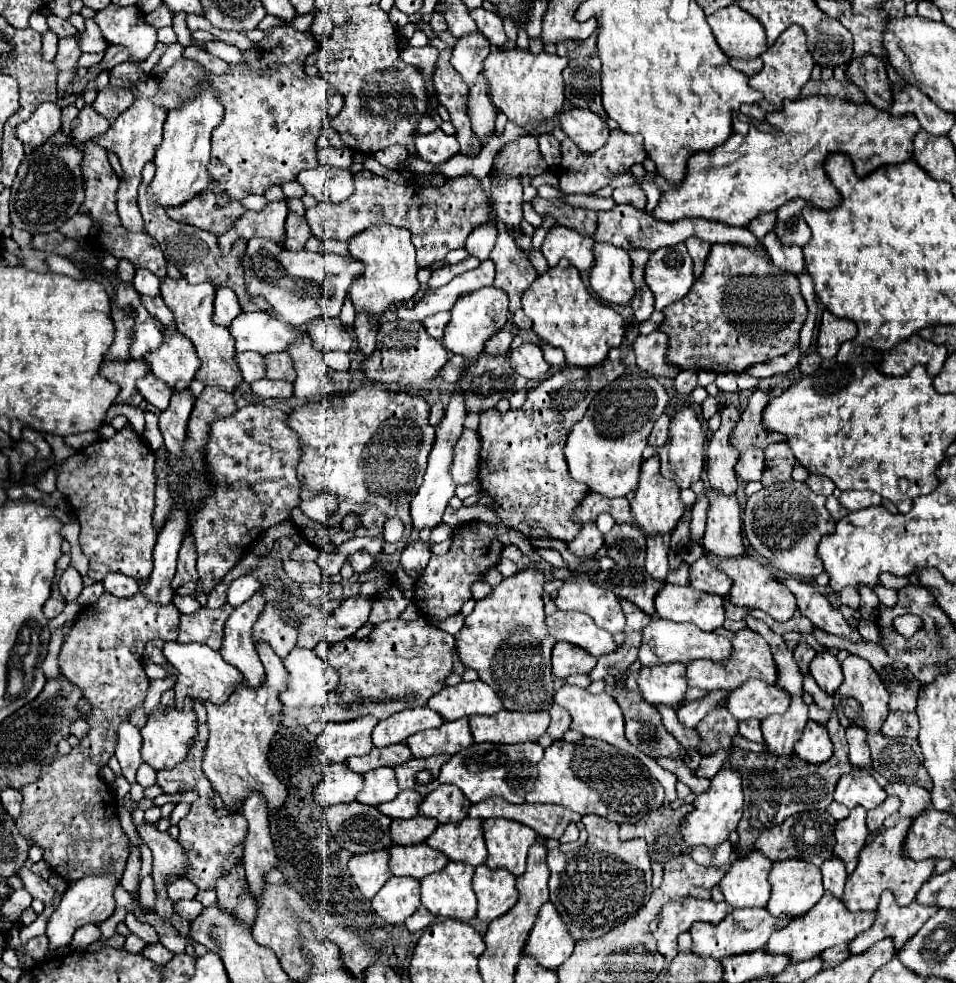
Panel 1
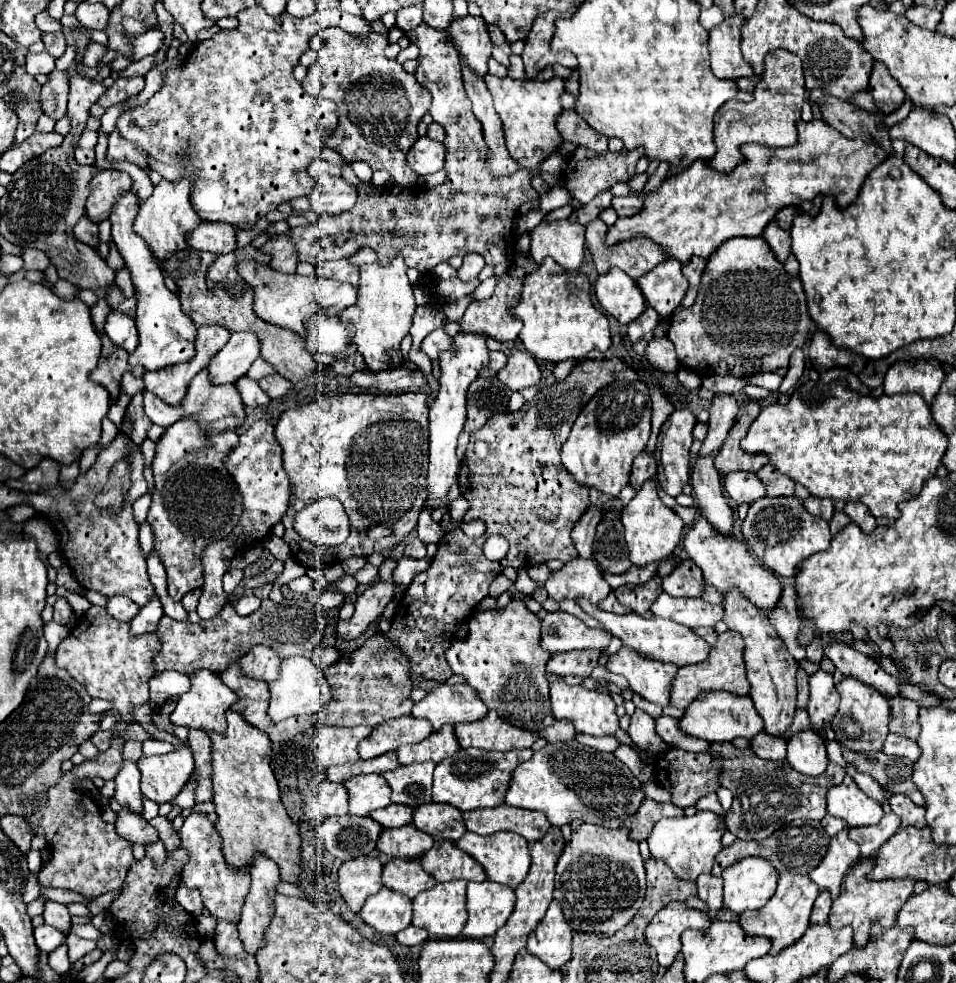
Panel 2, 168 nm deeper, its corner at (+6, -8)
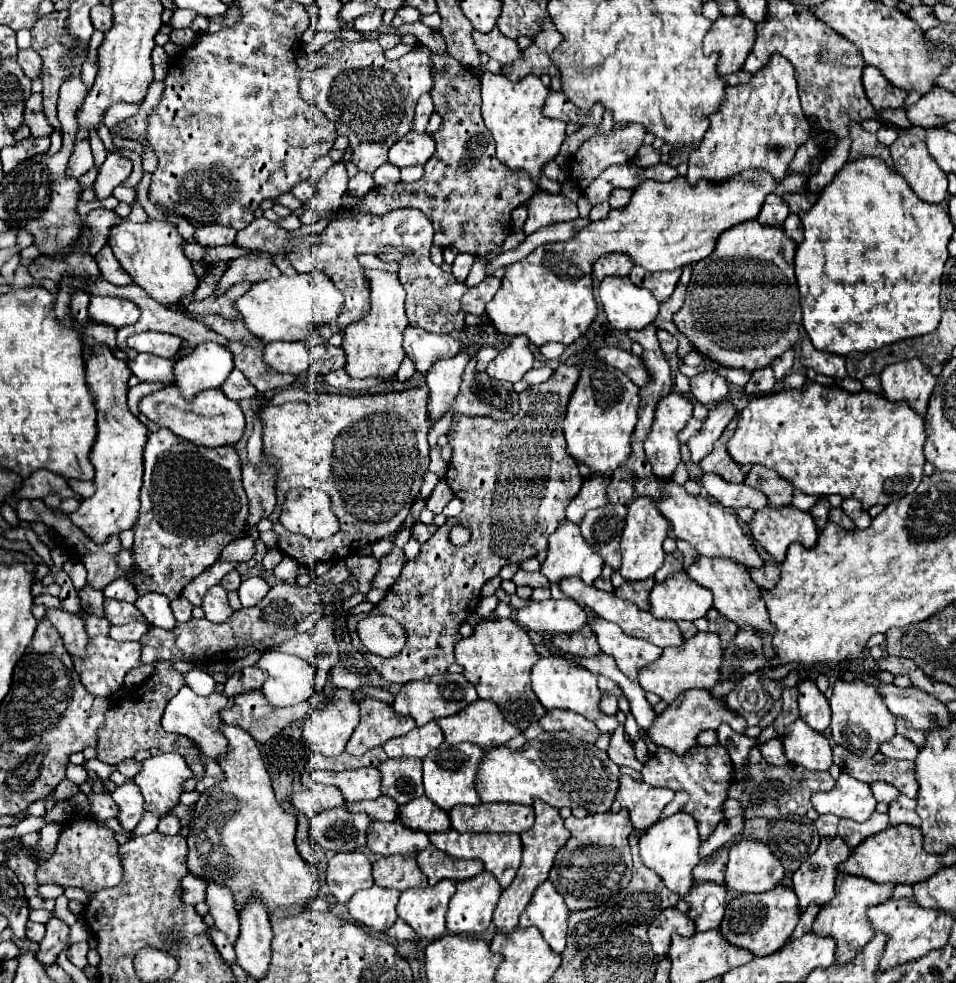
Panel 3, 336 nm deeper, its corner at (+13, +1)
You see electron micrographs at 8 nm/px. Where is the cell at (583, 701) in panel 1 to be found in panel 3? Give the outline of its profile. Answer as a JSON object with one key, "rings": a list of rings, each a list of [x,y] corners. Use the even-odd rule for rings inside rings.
{"rings":[[[547,656],[547,658],[539,658],[539,662],[533,666],[531,670],[531,686],[535,696],[539,698],[539,702],[547,708],[565,708],[571,712],[577,712],[581,716],[585,716],[587,720],[593,720],[599,728],[601,734],[613,734],[615,728],[619,726],[615,716],[607,716],[599,710],[599,700],[601,700],[601,692],[597,688],[597,676],[587,672],[585,668],[581,668],[579,664],[563,658],[563,656]]]}

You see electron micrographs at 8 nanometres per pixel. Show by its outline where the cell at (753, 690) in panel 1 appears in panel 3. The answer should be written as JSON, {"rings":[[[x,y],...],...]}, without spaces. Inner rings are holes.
{"rings":[[[689,690],[689,692],[681,692],[681,696],[677,696],[677,700],[673,704],[669,704],[659,716],[657,720],[653,720],[653,728],[649,728],[647,736],[653,744],[669,748],[673,752],[677,752],[679,756],[683,756],[689,748],[693,748],[697,744],[697,736],[705,730],[717,730],[719,724],[729,724],[737,734],[743,734],[747,730],[747,722],[741,716],[733,716],[719,700],[715,700],[707,690]]]}

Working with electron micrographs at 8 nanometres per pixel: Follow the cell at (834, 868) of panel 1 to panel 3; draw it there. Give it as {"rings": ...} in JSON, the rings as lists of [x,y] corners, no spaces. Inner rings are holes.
{"rings":[[[811,904],[803,914],[801,914],[801,918],[799,918],[799,924],[795,926],[795,932],[793,932],[793,938],[801,938],[803,934],[807,934],[809,930],[811,930],[811,924],[813,924],[813,920],[815,920],[815,916],[817,916],[817,912],[819,912],[819,908],[815,906],[815,904]]]}

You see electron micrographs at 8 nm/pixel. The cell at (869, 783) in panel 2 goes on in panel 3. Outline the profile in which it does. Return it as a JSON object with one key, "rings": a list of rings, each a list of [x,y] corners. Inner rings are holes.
{"rings":[[[873,782],[871,790],[873,790],[877,802],[885,802],[885,804],[891,804],[899,796],[899,790],[887,782]]]}

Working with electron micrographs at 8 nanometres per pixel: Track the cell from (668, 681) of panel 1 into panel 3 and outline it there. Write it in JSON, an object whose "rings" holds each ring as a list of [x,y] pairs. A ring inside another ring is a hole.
{"rings":[[[585,606],[585,612],[587,612],[587,624],[597,636],[601,652],[613,656],[617,662],[617,668],[627,678],[637,680],[639,670],[661,656],[663,650],[657,648],[655,644],[649,644],[647,640],[625,634],[617,624],[601,620],[599,616],[591,614],[589,606]]]}

